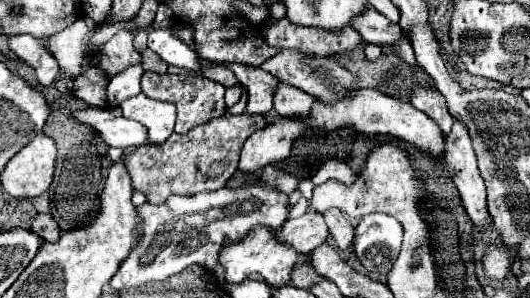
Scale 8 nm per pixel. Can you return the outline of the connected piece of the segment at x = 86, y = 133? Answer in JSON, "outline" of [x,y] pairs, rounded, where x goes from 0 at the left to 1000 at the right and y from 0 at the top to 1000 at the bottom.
{"outline":[[[130,312],[100,332],[92,352],[100,372],[85,406],[81,446],[108,480],[104,601],[96,614],[96,721],[111,748],[111,762],[126,775],[126,768],[157,762],[164,742],[175,735],[175,715],[183,708],[183,654],[194,621],[191,567],[209,560],[209,534],[202,527],[206,487],[191,466],[191,453],[179,433],[160,426],[157,413],[149,419],[145,406],[130,399],[130,379],[168,359],[160,339]]]}

